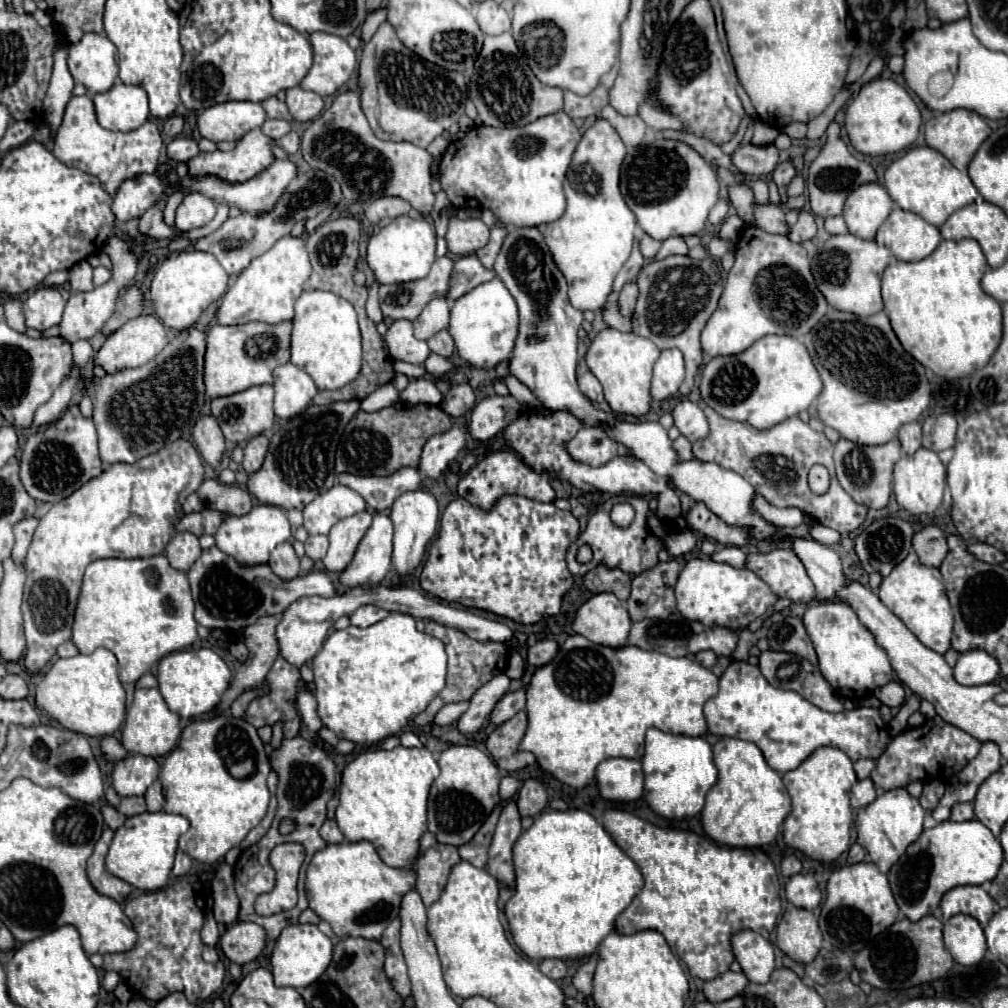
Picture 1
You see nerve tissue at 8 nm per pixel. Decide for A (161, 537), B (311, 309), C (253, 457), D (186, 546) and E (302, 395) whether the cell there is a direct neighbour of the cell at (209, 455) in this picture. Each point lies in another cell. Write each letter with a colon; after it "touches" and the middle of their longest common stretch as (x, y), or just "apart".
A: touches (198, 452)
B: apart
C: apart
D: apart
E: apart

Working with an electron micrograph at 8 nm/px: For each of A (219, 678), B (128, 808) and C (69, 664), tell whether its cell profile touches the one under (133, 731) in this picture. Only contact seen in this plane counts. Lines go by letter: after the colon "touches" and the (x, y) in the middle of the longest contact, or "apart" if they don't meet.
A: touches (168, 706)
B: apart
C: touches (125, 717)

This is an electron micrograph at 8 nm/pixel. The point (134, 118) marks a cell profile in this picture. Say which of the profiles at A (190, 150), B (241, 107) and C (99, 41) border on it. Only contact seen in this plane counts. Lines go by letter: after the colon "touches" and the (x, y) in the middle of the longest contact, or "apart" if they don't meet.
A: apart
B: apart
C: touches (105, 90)

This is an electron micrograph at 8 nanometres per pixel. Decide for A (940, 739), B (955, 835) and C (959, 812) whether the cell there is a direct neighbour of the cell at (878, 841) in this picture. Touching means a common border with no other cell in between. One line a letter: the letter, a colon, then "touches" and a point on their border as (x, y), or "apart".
A: touches (893, 788)
B: touches (904, 851)
C: apart

